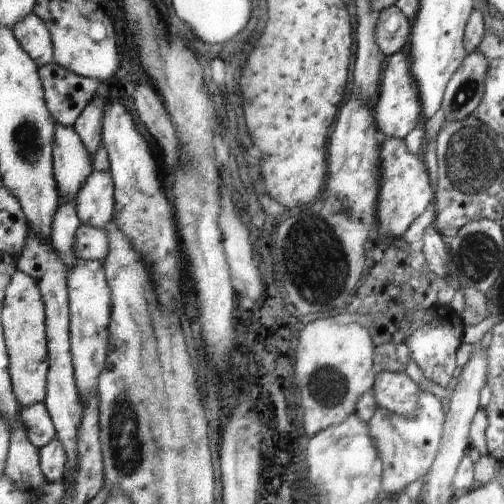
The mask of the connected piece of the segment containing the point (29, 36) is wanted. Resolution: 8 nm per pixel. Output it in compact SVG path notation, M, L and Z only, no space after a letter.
M35 12L14 25L13 34L39 67L54 61L51 31Z

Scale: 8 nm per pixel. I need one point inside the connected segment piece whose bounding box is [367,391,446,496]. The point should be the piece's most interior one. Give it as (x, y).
(406, 445)

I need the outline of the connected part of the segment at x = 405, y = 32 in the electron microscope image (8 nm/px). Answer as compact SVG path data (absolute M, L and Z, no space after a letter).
M392 5L376 14L375 41L385 56L407 48L411 24L404 13Z

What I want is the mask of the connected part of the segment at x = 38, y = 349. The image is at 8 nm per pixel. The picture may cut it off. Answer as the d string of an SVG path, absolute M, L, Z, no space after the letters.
M17 270L11 277L11 284L6 290L6 300L1 310L3 325L7 335L7 347L11 355L11 377L14 383L15 397L20 407L27 407L44 402L46 396L49 354L45 331L44 303L32 276Z

